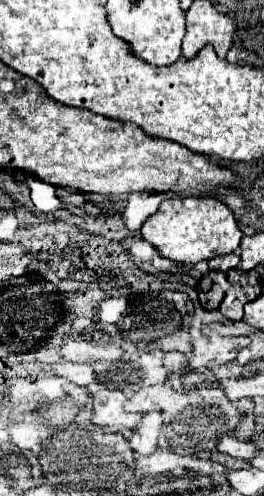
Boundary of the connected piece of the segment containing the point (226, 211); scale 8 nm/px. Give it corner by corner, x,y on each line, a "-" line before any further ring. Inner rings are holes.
167,197
161,201
157,213
153,213
141,227
145,241
155,245
159,253
171,261
195,265
203,259
233,253
239,247
243,231
233,211
217,197

